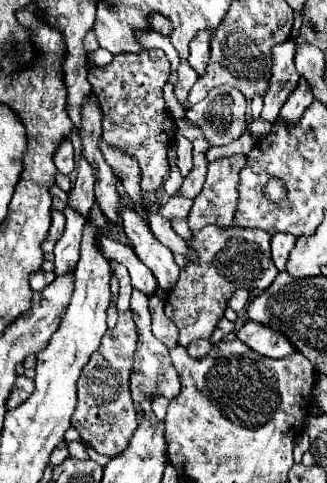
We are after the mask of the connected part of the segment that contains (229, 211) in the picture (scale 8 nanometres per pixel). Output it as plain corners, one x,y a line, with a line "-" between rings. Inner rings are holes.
230,155
216,159
214,163
208,163
208,175
202,193
196,197
190,213
188,213
188,225
192,231
202,229
204,225
220,225
230,227
236,217
236,203
238,203
238,181
240,181
240,169
246,165
246,155

